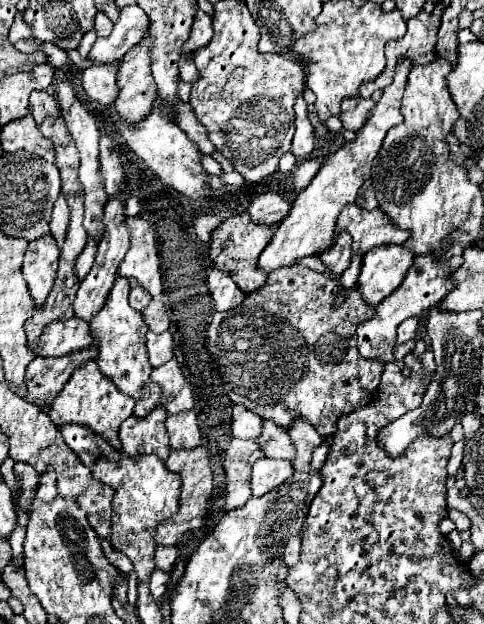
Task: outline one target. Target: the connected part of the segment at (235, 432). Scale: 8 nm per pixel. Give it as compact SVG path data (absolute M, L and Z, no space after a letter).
M244 406L232 408L232 436L236 438L258 438L262 434L262 418L254 416L254 412L246 410Z

